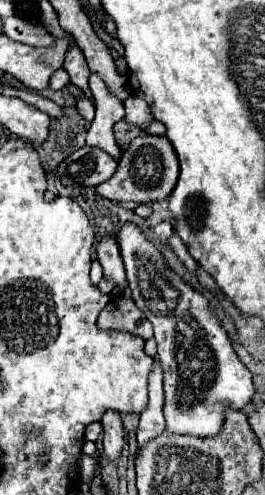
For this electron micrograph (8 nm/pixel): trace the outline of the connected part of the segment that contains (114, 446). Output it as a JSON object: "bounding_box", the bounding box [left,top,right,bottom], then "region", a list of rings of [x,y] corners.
{"bounding_box":[101,410,123,462],"region":[[[107,410],[101,418],[103,424],[103,454],[115,462],[121,456],[123,448],[123,424],[121,424],[121,414],[115,414],[115,410]]]}

